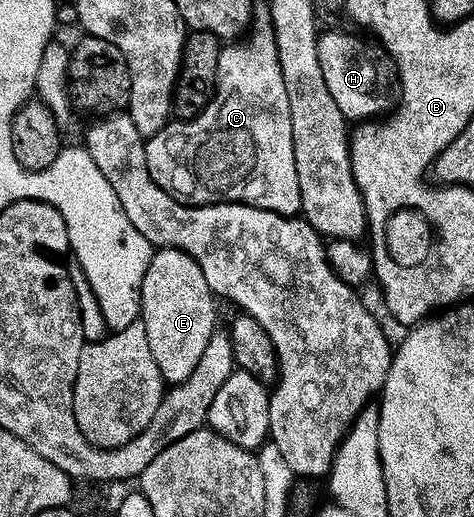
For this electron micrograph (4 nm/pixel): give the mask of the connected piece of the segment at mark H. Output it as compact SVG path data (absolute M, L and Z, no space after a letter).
M323 29L318 35L316 56L320 56L320 72L324 72L324 84L328 84L328 92L332 92L332 100L336 100L343 116L347 120L370 120L366 118L393 111L398 105L400 94L397 89L390 90L377 64L366 55L365 48L354 36L353 33L338 29Z

